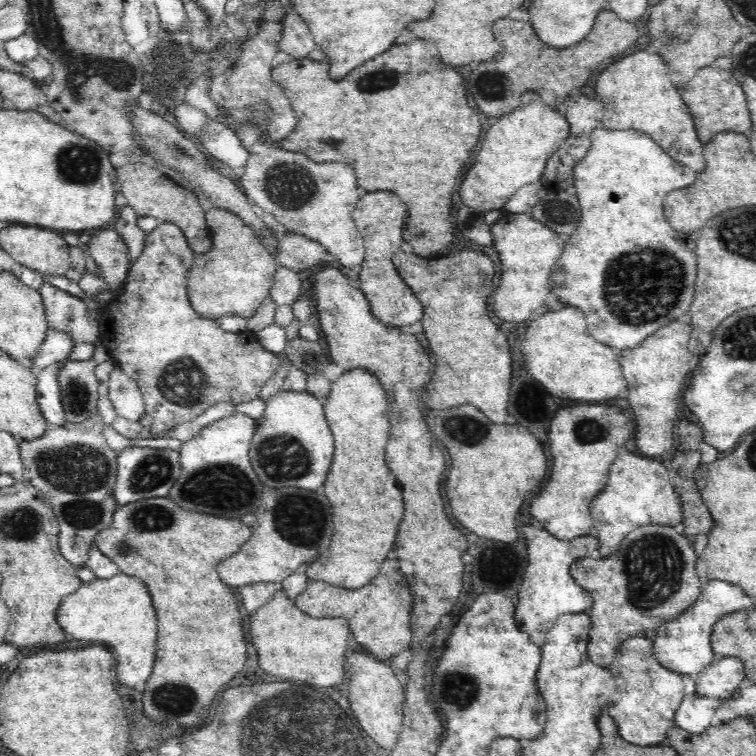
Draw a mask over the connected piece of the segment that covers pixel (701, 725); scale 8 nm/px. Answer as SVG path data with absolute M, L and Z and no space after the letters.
M698 693L690 695L678 707L676 726L691 734L700 734L715 723L715 712L719 706L722 706L720 698L703 697Z

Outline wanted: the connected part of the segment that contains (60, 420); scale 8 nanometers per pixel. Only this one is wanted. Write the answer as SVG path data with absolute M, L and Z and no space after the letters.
M62 363L50 365L44 372L36 374L36 400L46 419L46 430L66 425L65 412L60 400L58 372Z

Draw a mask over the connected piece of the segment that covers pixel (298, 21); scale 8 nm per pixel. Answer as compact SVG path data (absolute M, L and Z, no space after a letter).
M294 9L285 14L281 25L283 40L279 49L288 52L294 59L307 57L312 50L318 48L309 26Z

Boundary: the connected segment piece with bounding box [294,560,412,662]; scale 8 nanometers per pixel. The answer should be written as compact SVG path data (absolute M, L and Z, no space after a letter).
M386 560L380 574L362 588L352 590L329 582L312 580L294 601L298 608L314 618L348 618L356 642L366 646L370 654L383 662L410 648L410 585L406 578L402 578L400 564L396 560Z

